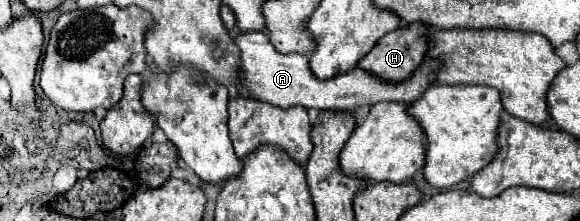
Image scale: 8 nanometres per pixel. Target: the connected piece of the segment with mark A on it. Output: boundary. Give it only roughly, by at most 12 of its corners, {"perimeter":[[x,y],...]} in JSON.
{"perimeter":[[237,34],[241,84],[279,108],[411,104],[435,84],[425,60],[405,82],[363,68],[319,80],[309,56]]}

